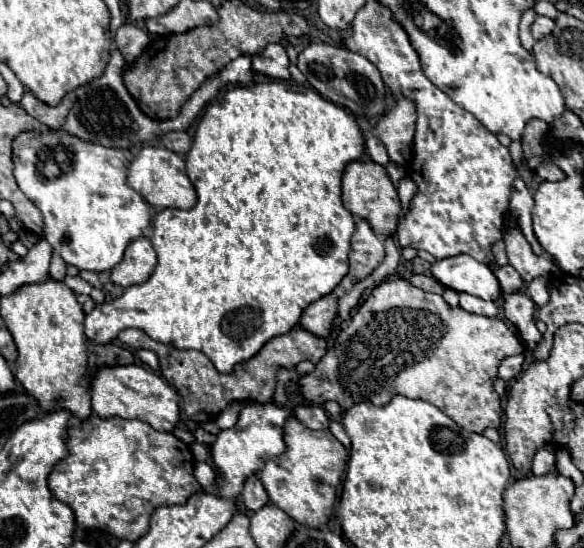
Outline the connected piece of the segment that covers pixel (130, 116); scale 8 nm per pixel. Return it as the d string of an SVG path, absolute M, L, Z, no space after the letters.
M115 48L111 52L111 58L107 62L107 68L105 72L91 80L89 84L85 86L79 86L77 90L69 92L57 106L47 106L43 102L39 102L31 92L25 92L19 106L33 118L37 118L39 122L47 124L49 128L55 128L55 130L67 130L69 134L75 134L77 138L83 138L85 142L99 142L101 146L119 146L121 150L127 150L129 146L137 146L137 144L145 144L145 142L151 142L151 140L157 140L161 138L165 132L171 132L171 130L187 130L189 124L193 122L193 118L199 114L199 110L211 102L217 94L217 90L223 86L223 84L249 84L253 80L253 68L251 68L251 58L249 56L239 56L237 60L229 62L225 66L225 70L221 70L219 74L215 74L213 78L209 78L197 92L195 96L191 96L187 100L187 104L183 106L181 114L177 118L171 118L171 120L153 120L149 116L145 116L137 102L133 100L133 96L127 92L125 84L123 84L123 66L125 66L125 60L123 60L123 54Z

